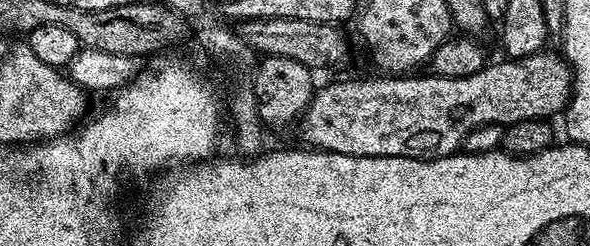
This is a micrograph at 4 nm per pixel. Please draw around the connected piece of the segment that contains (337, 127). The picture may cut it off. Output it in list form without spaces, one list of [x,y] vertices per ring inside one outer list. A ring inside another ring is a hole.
[[[541,50],[519,58],[501,59],[501,64],[489,63],[478,74],[466,78],[450,78],[427,74],[376,74],[373,80],[340,80],[337,84],[317,87],[308,109],[298,121],[304,135],[303,143],[313,149],[351,156],[401,156],[433,160],[454,156],[461,151],[464,139],[478,126],[503,124],[523,120],[542,120],[563,113],[572,99],[572,69],[563,55],[551,56]]]

